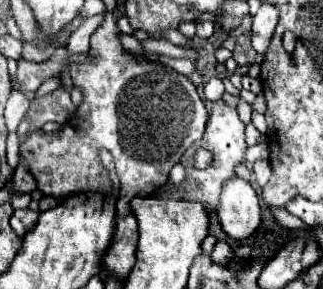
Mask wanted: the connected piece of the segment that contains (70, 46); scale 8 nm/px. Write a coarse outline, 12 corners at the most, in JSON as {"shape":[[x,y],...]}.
{"shape":[[103,16],[81,22],[71,34],[67,50],[83,54],[89,50],[89,38]]}

